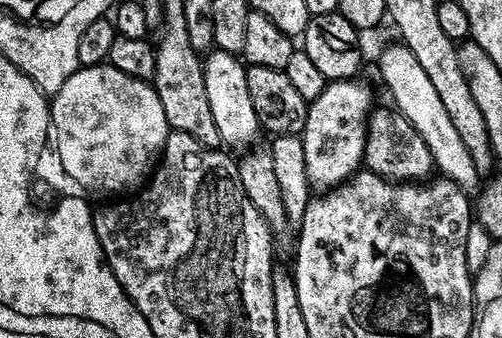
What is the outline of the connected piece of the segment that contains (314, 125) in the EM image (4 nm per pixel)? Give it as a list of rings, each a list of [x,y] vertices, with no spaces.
[[[327,81],[324,92],[320,92],[320,96],[306,107],[306,123],[300,137],[304,144],[308,180],[315,191],[325,192],[342,185],[363,165],[366,120],[375,102],[369,88],[358,81]]]

